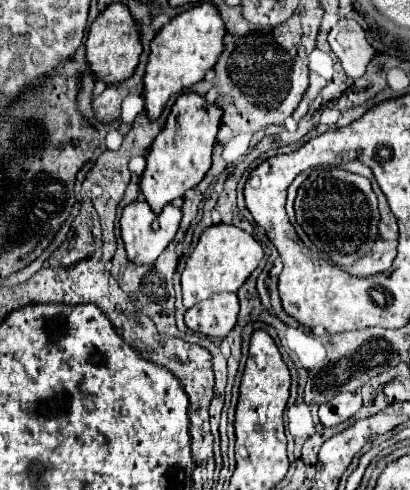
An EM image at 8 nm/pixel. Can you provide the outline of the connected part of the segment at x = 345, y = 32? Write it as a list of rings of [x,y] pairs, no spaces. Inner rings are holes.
[[[341,18],[327,34],[327,42],[349,78],[363,76],[369,60],[375,56],[373,46],[367,42],[363,28],[355,20]]]

